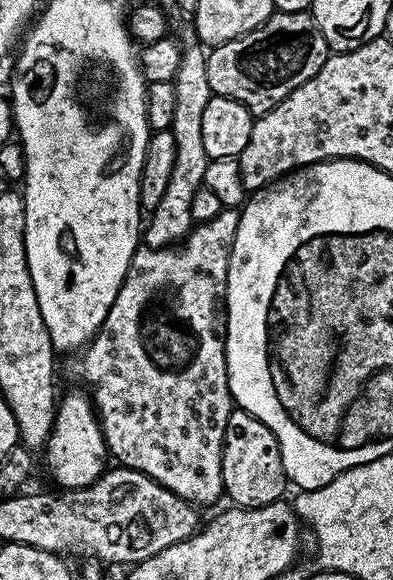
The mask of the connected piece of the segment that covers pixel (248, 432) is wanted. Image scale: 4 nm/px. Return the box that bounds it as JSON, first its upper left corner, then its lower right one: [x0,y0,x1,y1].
[222,407,286,509]

